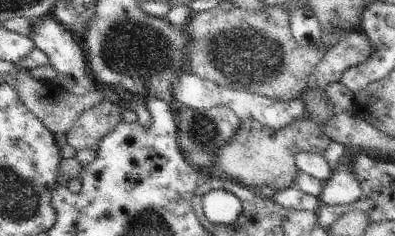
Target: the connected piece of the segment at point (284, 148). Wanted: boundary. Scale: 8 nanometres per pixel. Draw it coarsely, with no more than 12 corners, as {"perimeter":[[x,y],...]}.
{"perimeter":[[307,90],[305,115],[274,130],[241,122],[214,170],[257,191],[294,186],[297,154],[322,155],[339,111]]}

